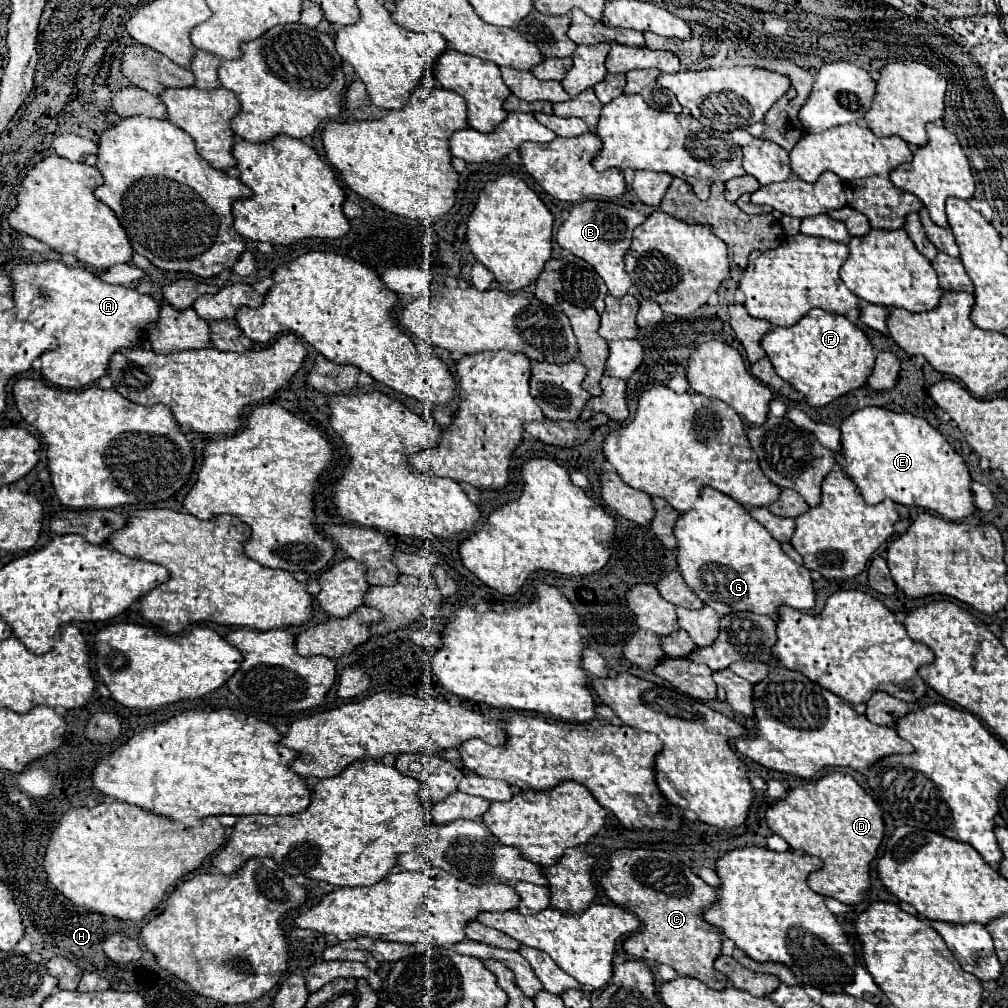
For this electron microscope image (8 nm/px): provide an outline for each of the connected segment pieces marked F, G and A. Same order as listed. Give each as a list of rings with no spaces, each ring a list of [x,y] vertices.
[[[812,309],[808,317],[788,329],[772,327],[764,335],[762,347],[776,373],[798,389],[810,407],[824,407],[830,401],[866,385],[874,369],[874,349],[862,329],[846,317]]]
[[[702,489],[694,509],[680,515],[674,527],[678,539],[678,567],[690,589],[720,617],[736,611],[752,611],[774,617],[786,605],[810,611],[816,593],[810,571],[792,561],[780,543],[728,495]]]
[[[46,261],[38,265],[22,263],[12,269],[10,277],[14,281],[12,297],[16,301],[16,315],[20,317],[20,321],[28,321],[36,329],[50,333],[60,341],[60,347],[44,353],[40,361],[42,361],[42,377],[62,389],[82,389],[104,377],[108,373],[110,357],[118,349],[140,347],[144,343],[146,335],[144,331],[148,329],[148,325],[156,323],[160,315],[160,303],[154,301],[150,295],[140,295],[132,287],[110,285],[84,267],[68,267],[60,261]]]

